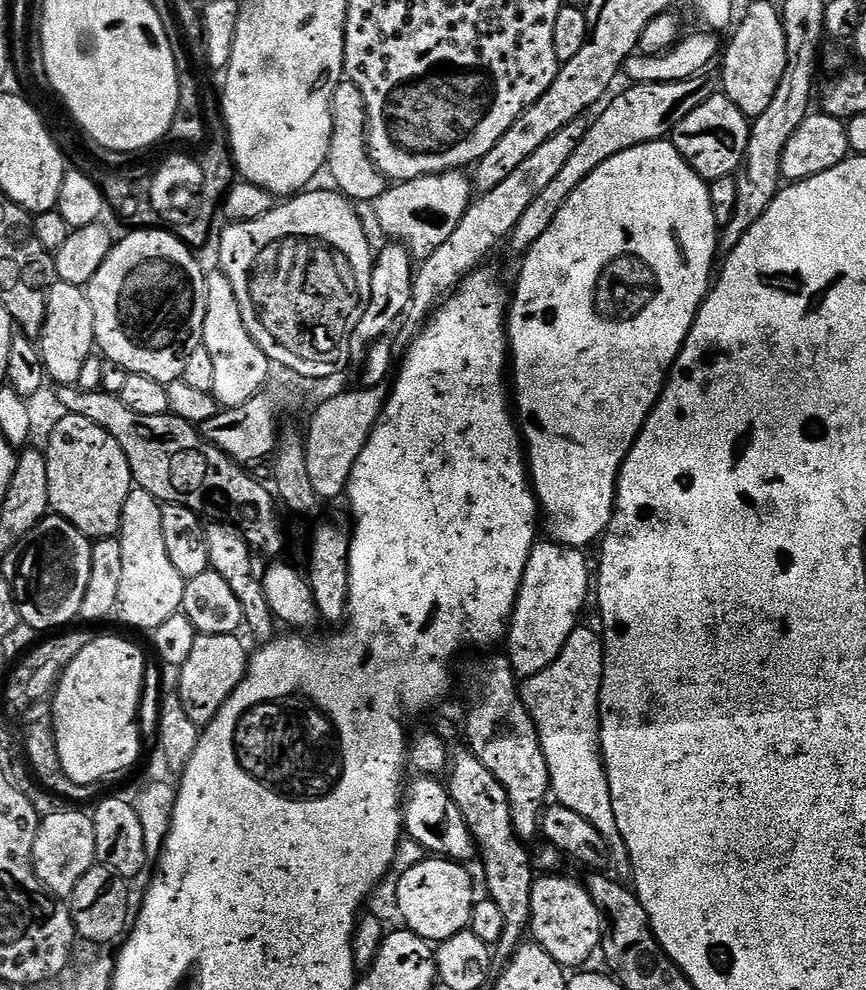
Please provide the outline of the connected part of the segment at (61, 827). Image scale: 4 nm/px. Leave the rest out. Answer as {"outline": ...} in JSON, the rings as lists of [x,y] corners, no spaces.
{"outline":[[[52,812],[40,821],[38,838],[34,838],[32,865],[45,889],[53,897],[71,897],[74,886],[82,882],[82,874],[96,864],[94,846],[94,822],[91,815],[84,812]]]}

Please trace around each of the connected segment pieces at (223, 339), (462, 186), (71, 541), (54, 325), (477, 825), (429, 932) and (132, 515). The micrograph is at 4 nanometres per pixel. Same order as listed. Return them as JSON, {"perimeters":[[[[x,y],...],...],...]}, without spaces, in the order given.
{"perimeters":[[[[219,270],[209,271],[206,275],[206,322],[202,346],[210,350],[210,359],[214,361],[214,390],[212,395],[217,405],[224,408],[237,408],[261,395],[264,383],[268,380],[270,361],[266,353],[250,338],[250,330],[246,330],[246,322],[242,322],[242,310],[238,310],[238,298],[234,298],[234,286],[230,286],[230,278]]],[[[460,170],[451,172],[437,172],[435,176],[423,176],[413,180],[402,180],[393,183],[374,202],[376,208],[376,224],[388,235],[389,241],[404,245],[413,261],[422,262],[458,230],[458,222],[466,214],[466,210],[472,205],[474,199],[474,184],[471,179],[464,177],[465,173]]],[[[49,514],[40,520],[38,526],[34,526],[34,530],[30,530],[30,534],[26,534],[26,538],[22,538],[18,546],[10,550],[8,557],[2,561],[2,575],[14,590],[21,621],[36,628],[40,634],[63,629],[60,628],[63,624],[70,623],[72,619],[75,621],[80,615],[82,598],[86,598],[86,582],[90,582],[91,553],[92,544],[89,537],[83,536],[69,520],[63,520],[55,514]]],[[[57,282],[48,295],[44,328],[38,337],[38,347],[44,360],[47,379],[57,380],[55,383],[60,386],[71,385],[74,380],[74,366],[77,369],[86,366],[86,362],[94,354],[95,343],[94,306],[90,306],[87,291],[73,284]]],[[[471,750],[463,751],[451,757],[446,787],[458,810],[462,810],[462,818],[466,818],[468,829],[479,848],[479,859],[484,859],[484,880],[488,883],[487,899],[498,902],[498,907],[502,909],[506,926],[502,929],[502,938],[498,938],[494,946],[494,960],[497,965],[503,966],[512,959],[516,949],[529,935],[532,891],[538,876],[537,873],[532,873],[532,860],[528,857],[523,842],[516,837],[518,824],[510,814],[510,798],[502,782],[498,782],[498,778],[494,778],[494,774],[490,774],[490,770],[482,766],[482,762]]],[[[425,858],[418,866],[399,873],[396,884],[396,908],[404,919],[403,927],[423,940],[439,942],[465,931],[478,899],[472,889],[472,876],[463,863],[447,858]]],[[[133,487],[122,506],[122,522],[118,539],[122,546],[122,582],[118,589],[116,612],[124,624],[132,628],[157,628],[170,614],[181,611],[184,607],[185,578],[174,570],[174,562],[170,562],[170,554],[166,554],[166,541],[162,539],[162,510],[161,501],[154,498],[145,488]]]]}

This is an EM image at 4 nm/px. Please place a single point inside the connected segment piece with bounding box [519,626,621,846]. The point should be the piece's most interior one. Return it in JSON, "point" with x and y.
{"point":[563,701]}

